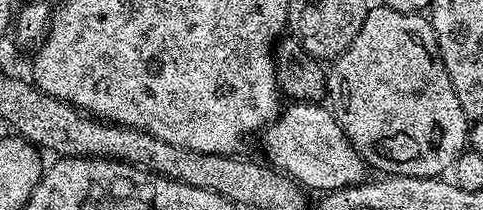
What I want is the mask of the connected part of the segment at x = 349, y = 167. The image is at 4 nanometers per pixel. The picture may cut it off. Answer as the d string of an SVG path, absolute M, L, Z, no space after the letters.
M308 101L286 104L278 113L277 119L265 126L261 139L261 145L265 148L264 160L281 173L293 178L298 185L306 190L342 189L343 187L360 185L362 181L366 180L367 166L364 159L355 151L355 147L349 142L347 135L343 135L336 117L324 104Z

